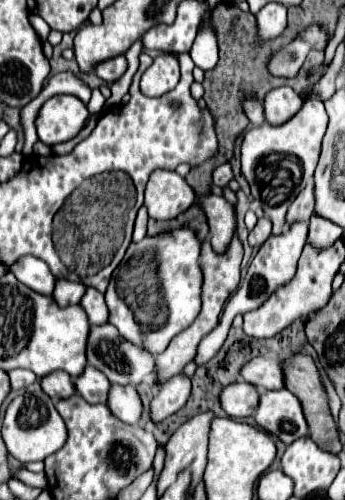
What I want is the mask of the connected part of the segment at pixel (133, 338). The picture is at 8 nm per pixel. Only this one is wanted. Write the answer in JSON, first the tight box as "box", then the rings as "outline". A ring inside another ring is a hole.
{"box":[105,229,201,355],"outline":[[[175,229],[131,243],[105,291],[111,323],[129,343],[145,347],[151,355],[167,349],[169,341],[193,323],[201,309],[201,243],[191,229]]]}

